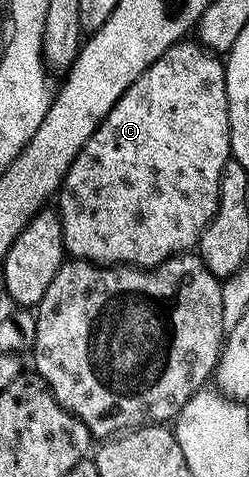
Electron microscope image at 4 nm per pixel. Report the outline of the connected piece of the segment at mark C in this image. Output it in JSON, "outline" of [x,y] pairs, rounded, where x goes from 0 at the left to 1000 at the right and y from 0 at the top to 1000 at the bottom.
{"outline":[[[767,86],[683,96],[486,199],[253,371],[245,407],[269,413],[269,434],[245,440],[245,463],[273,535],[373,537],[386,551],[426,551],[446,524],[430,472],[494,480],[498,499],[462,524],[474,547],[562,562],[618,560],[695,532],[763,526],[795,509],[855,436],[880,428],[880,379],[928,329],[928,270],[900,132]]]}

